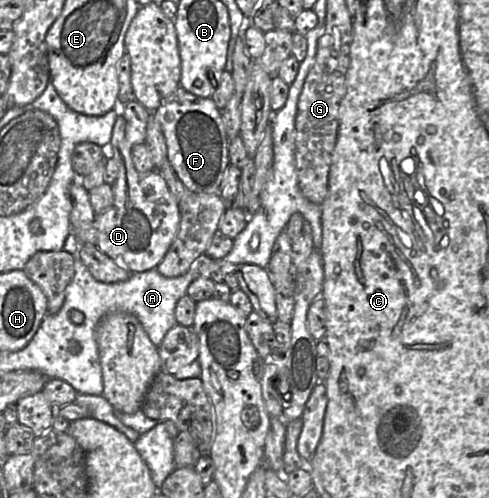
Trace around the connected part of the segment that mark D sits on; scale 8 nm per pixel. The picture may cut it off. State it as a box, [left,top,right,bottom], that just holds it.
[93,114,179,273]

